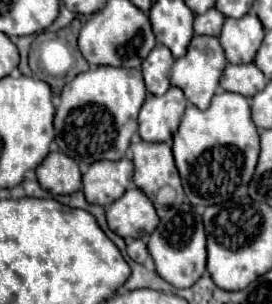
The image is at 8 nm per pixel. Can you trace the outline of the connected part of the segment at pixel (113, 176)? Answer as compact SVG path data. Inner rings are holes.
M97 161L83 175L83 193L89 203L107 207L117 201L129 187L133 177L133 161Z

